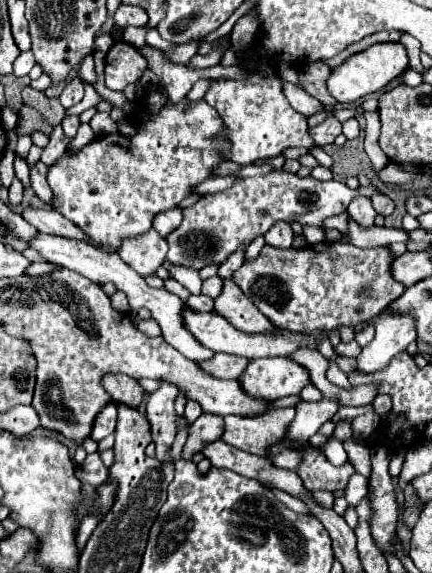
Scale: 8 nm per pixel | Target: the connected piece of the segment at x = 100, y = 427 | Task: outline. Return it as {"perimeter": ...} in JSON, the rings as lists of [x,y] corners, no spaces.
{"perimeter":[[[108,403],[106,407],[100,409],[98,417],[94,419],[92,439],[100,441],[100,439],[108,437],[114,429],[116,429],[116,405],[114,405],[114,403]]]}

